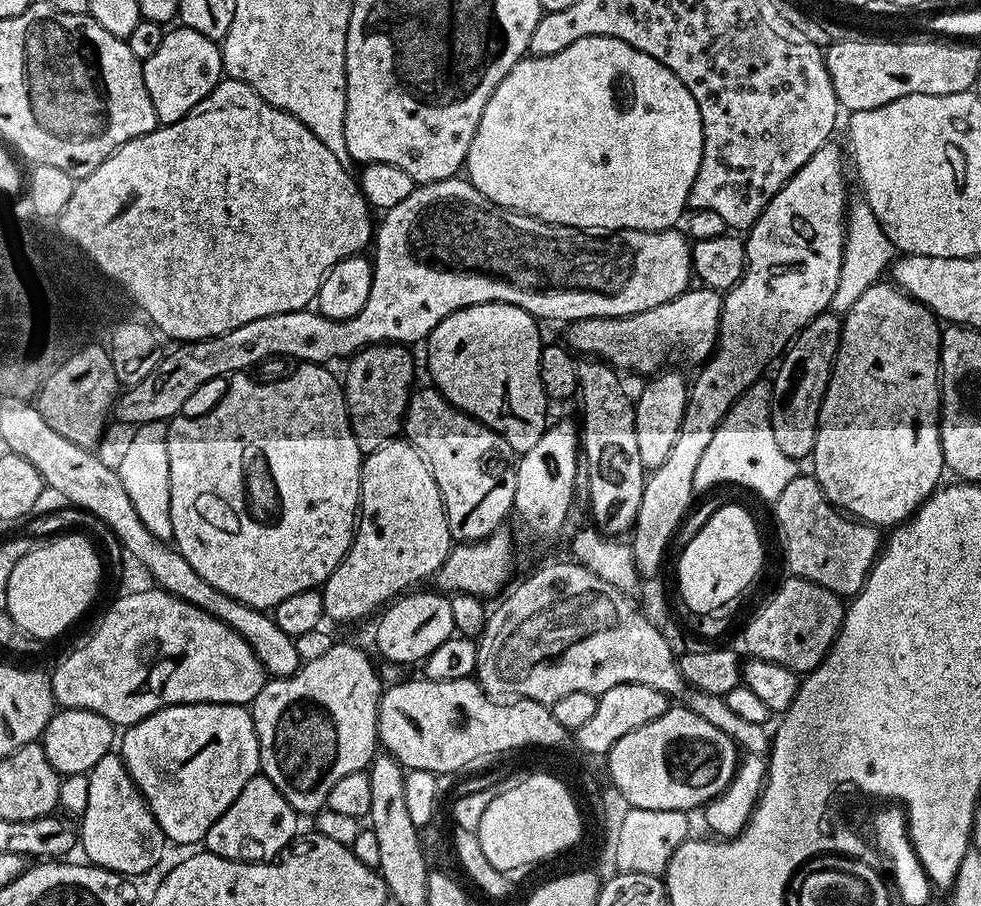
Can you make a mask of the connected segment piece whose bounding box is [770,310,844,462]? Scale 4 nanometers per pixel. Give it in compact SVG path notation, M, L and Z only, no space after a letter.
M829 310L818 314L789 343L776 372L776 381L770 384L770 411L774 439L782 454L797 462L807 461L814 450L818 414L832 377L832 363L836 360L843 319Z

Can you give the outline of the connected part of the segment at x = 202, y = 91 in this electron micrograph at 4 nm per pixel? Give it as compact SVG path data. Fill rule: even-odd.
M176 26L165 31L162 46L158 46L158 51L150 54L150 58L143 61L142 67L146 90L150 94L150 102L154 102L156 118L160 124L173 124L182 119L191 108L198 106L198 102L202 102L202 98L212 93L214 86L220 83L225 75L221 45L217 41L198 34L198 30L190 30L183 26Z

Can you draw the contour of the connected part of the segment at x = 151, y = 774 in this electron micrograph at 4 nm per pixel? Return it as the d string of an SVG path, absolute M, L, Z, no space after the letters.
M172 704L168 708L160 708L145 720L127 725L123 732L124 737L121 740L119 737L118 740L118 755L123 760L130 778L136 783L136 789L142 793L145 802L150 806L158 826L164 831L165 841L171 843L173 840L176 844L199 845L210 830L210 826L214 826L214 822L218 822L218 818L222 818L222 814L226 814L226 810L232 805L234 798L238 798L238 794L242 794L242 786L246 786L246 782L250 782L250 778L254 778L260 772L260 747L254 730L252 713L242 704Z

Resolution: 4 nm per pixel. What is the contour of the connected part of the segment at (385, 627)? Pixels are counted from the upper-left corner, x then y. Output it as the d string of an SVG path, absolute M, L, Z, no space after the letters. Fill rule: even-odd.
M415 592L391 601L379 613L380 621L376 624L377 650L396 664L419 665L456 632L452 601L447 595L444 597L436 592Z

